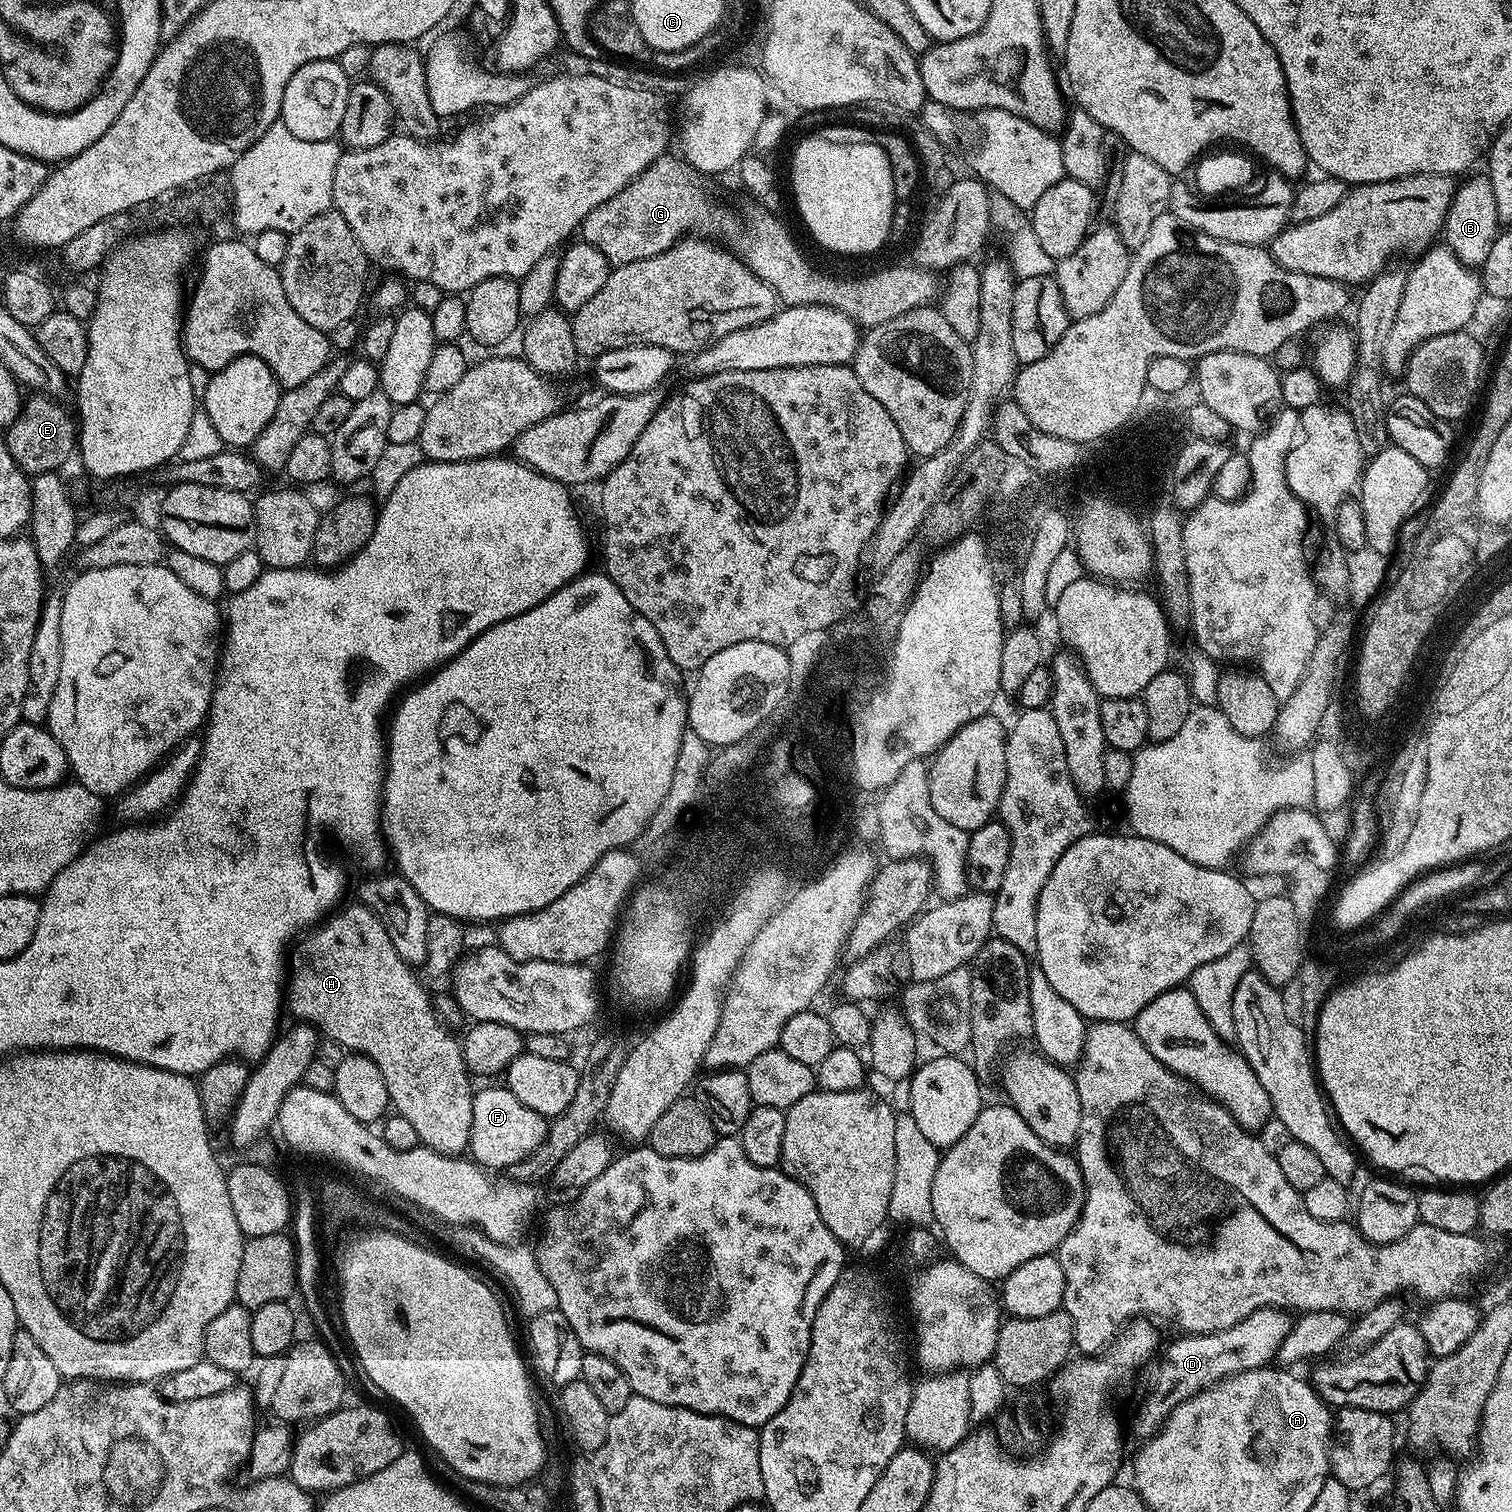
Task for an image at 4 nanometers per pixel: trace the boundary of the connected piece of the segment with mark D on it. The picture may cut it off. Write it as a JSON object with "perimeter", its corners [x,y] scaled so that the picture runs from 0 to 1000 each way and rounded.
{"perimeter":[[[835,865],[829,866],[827,872],[823,872],[813,880],[806,880],[794,884],[781,883],[781,886],[776,887],[773,892],[772,890],[767,895],[766,899],[759,903],[759,919],[757,921],[757,927],[749,942],[749,948],[754,950],[753,951],[763,950],[769,944],[775,933],[782,930],[782,927],[790,925],[790,922],[816,909],[839,904],[844,899],[844,894],[847,892],[848,888],[851,888],[851,882],[853,882],[855,875],[855,871],[850,866]]]}

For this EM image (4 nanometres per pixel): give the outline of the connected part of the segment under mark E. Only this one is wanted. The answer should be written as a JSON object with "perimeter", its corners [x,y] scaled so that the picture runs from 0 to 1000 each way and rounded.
{"perimeter":[[[21,261],[15,265],[11,278],[5,281],[1,290],[7,298],[7,303],[19,315],[42,310],[45,304],[48,304],[52,296],[52,280],[48,273],[42,270],[38,264],[28,261]]]}

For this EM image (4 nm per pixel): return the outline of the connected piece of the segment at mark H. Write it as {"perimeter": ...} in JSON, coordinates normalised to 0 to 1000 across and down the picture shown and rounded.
{"perimeter":[[[233,597],[231,601],[227,601],[220,603],[219,605],[212,608],[211,611],[203,614],[195,622],[194,626],[192,630],[192,642],[189,646],[190,669],[191,667],[196,671],[195,674],[198,677],[206,677],[209,679],[210,683],[214,687],[215,685],[216,687],[220,688],[221,690],[230,693],[228,694],[229,694],[231,696],[237,697],[247,701],[250,705],[250,708],[253,708],[253,716],[255,716],[257,731],[261,733],[261,737],[269,739],[273,743],[278,757],[282,759],[286,759],[288,762],[292,762],[294,765],[304,765],[312,756],[311,745],[313,739],[313,731],[312,731],[313,719],[312,720],[312,716],[310,715],[311,708],[307,702],[307,694],[305,688],[302,686],[302,688],[299,686],[298,681],[300,681],[295,679],[294,675],[292,674],[292,672],[288,669],[286,659],[285,658],[283,659],[283,656],[280,654],[280,649],[275,646],[276,641],[268,636],[265,632],[263,631],[263,628],[261,628],[261,623],[258,623],[258,618],[255,618],[255,612],[253,612],[253,610],[249,606],[249,604],[242,600],[241,598],[237,597]]]}

